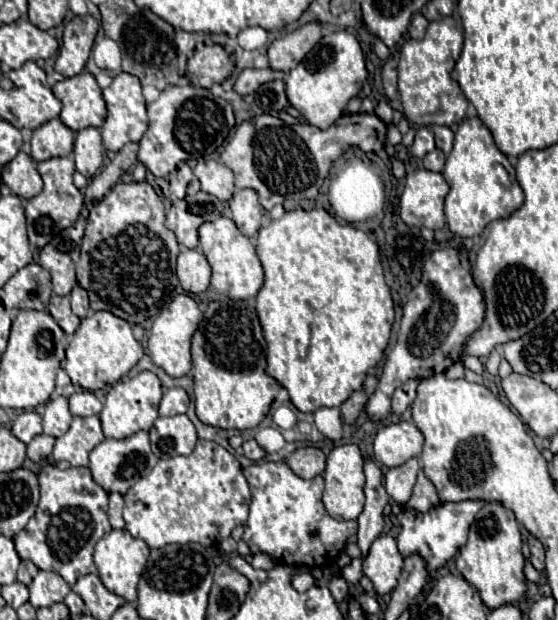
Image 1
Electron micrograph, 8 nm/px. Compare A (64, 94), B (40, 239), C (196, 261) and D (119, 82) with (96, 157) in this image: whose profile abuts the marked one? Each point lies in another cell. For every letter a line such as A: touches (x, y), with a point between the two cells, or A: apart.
A: touches (88, 127)
B: touches (74, 162)
C: apart
D: touches (101, 141)

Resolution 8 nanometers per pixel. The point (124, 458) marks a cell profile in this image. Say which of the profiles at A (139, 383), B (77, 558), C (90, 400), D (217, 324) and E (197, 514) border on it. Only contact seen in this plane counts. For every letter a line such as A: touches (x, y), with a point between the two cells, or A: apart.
A: touches (127, 436)
B: touches (96, 481)
C: apart
D: apart
E: touches (142, 477)

